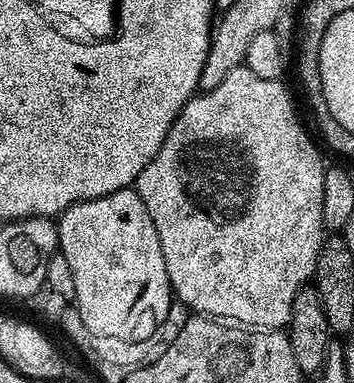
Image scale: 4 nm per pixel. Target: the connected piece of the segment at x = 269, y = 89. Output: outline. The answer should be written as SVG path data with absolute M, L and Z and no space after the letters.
M243 66L230 70L230 74L226 74L226 78L222 78L222 82L218 82L218 86L214 86L214 90L210 90L209 92L201 91L186 102L186 106L180 111L171 130L166 134L165 141L162 142L157 156L148 163L146 170L142 170L142 174L136 179L134 185L136 193L142 198L142 202L146 202L146 210L150 210L150 218L154 218L154 230L158 230L158 242L162 242L162 254L166 258L166 274L172 283L172 291L175 299L187 306L193 313L214 316L225 322L235 322L240 326L251 326L256 330L280 330L288 325L290 322L290 310L294 306L294 298L298 294L298 290L306 287L309 281L315 277L318 254L322 250L326 239L326 229L322 222L322 178L324 177L326 161L320 157L320 152L316 149L315 142L308 137L308 132L304 129L304 124L300 121L299 114L296 113L296 104L292 101L292 96L288 93L288 88L284 83L283 79L271 80L270 78L258 78L258 74L254 74L254 70Z

